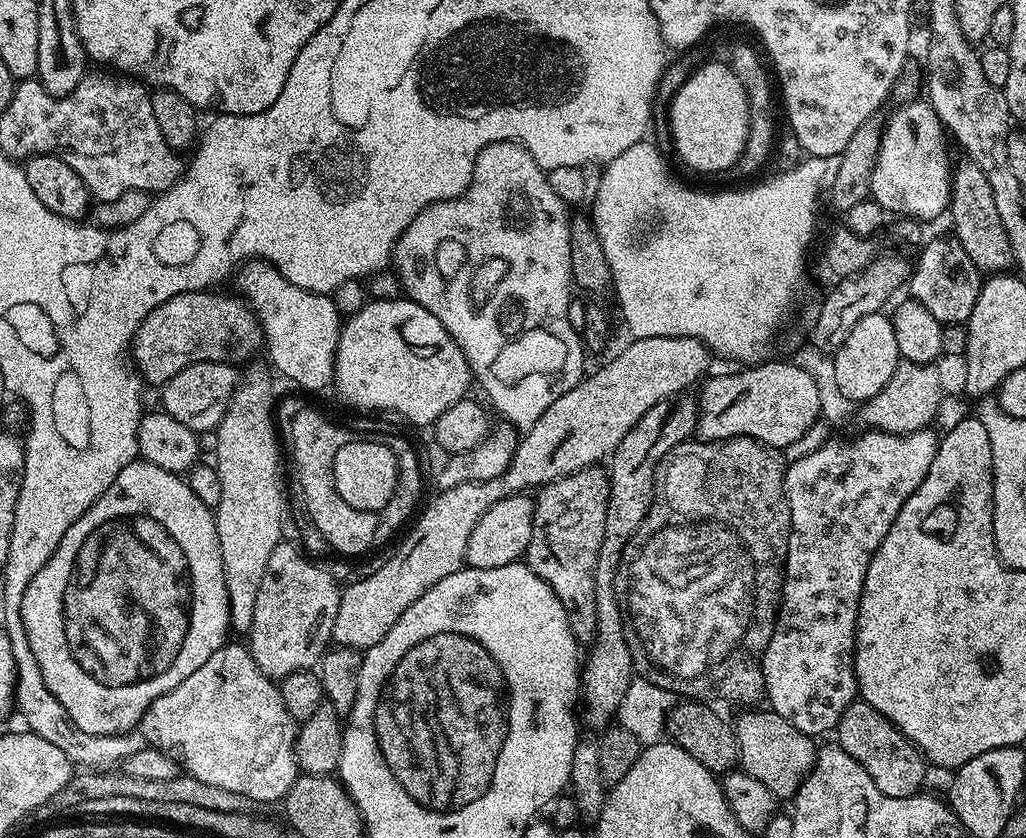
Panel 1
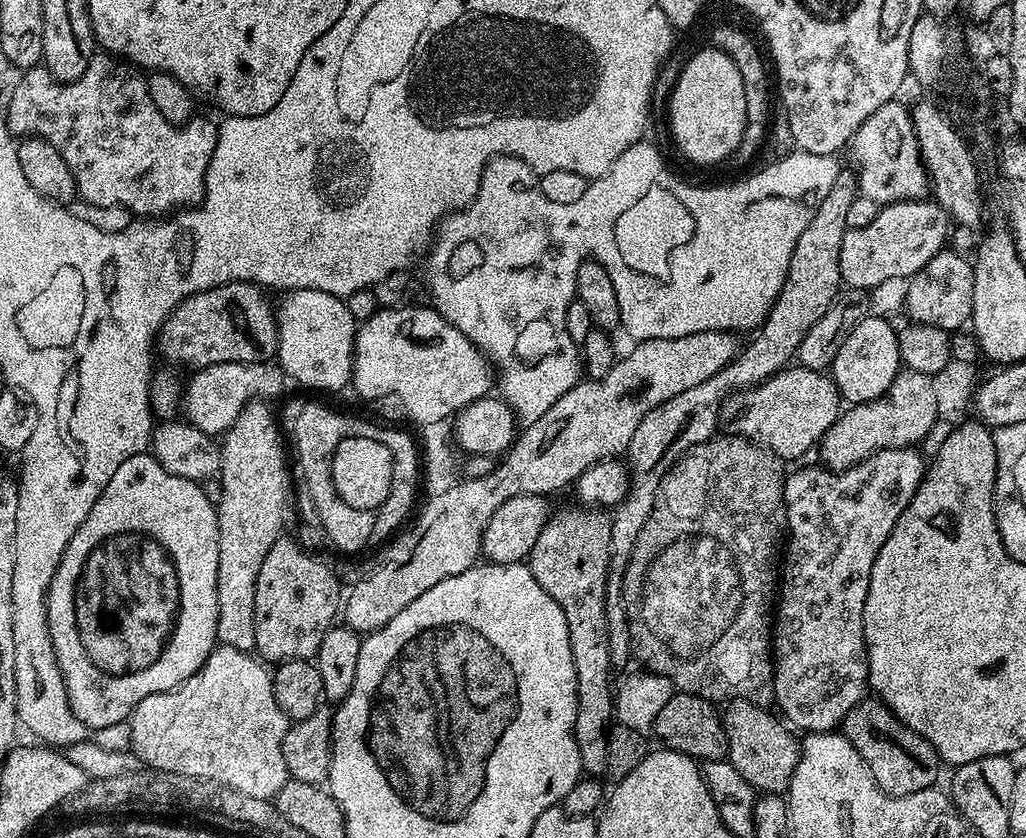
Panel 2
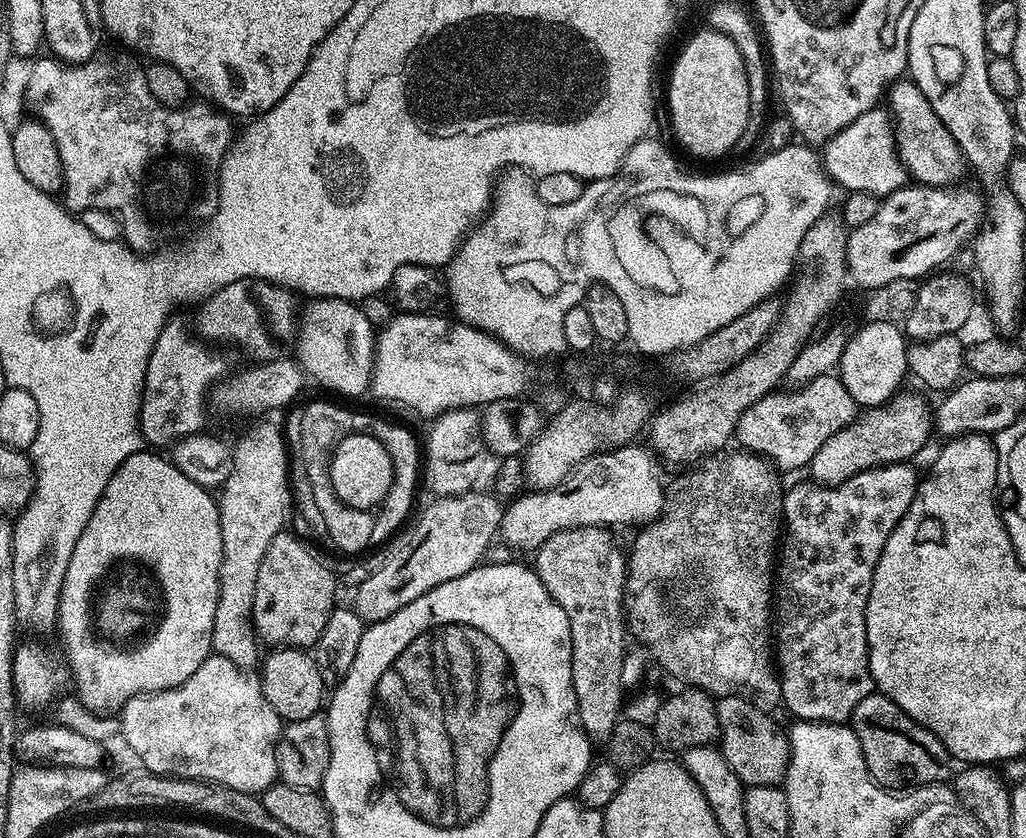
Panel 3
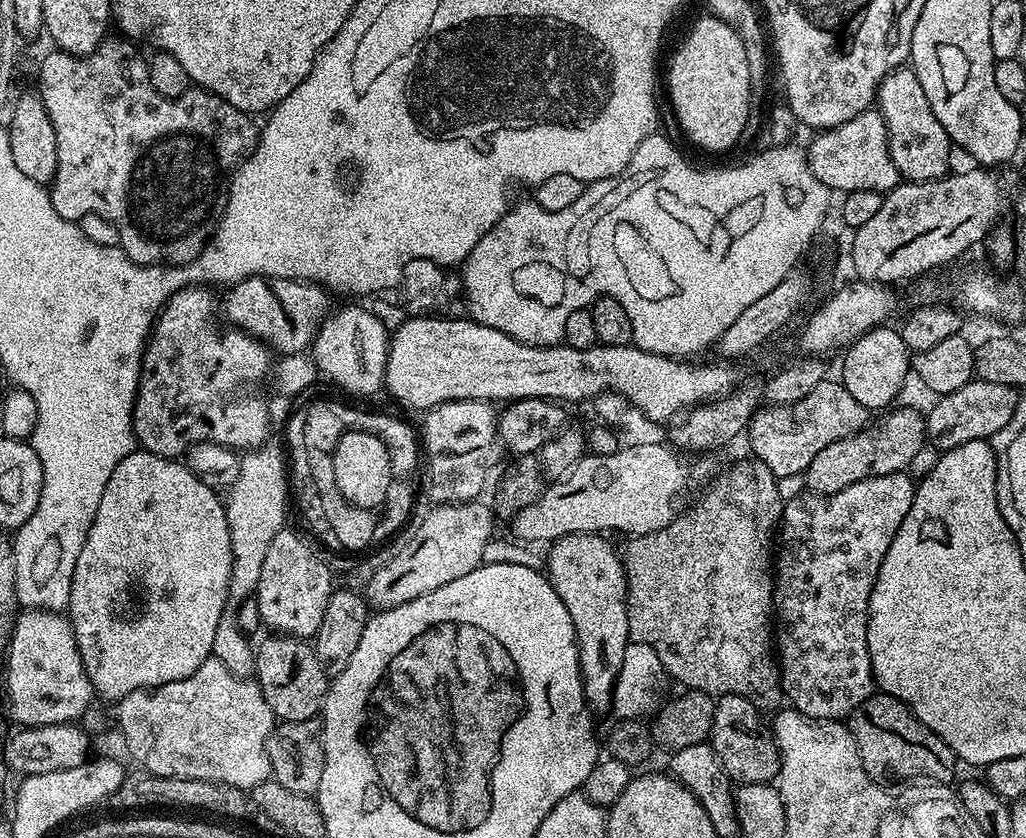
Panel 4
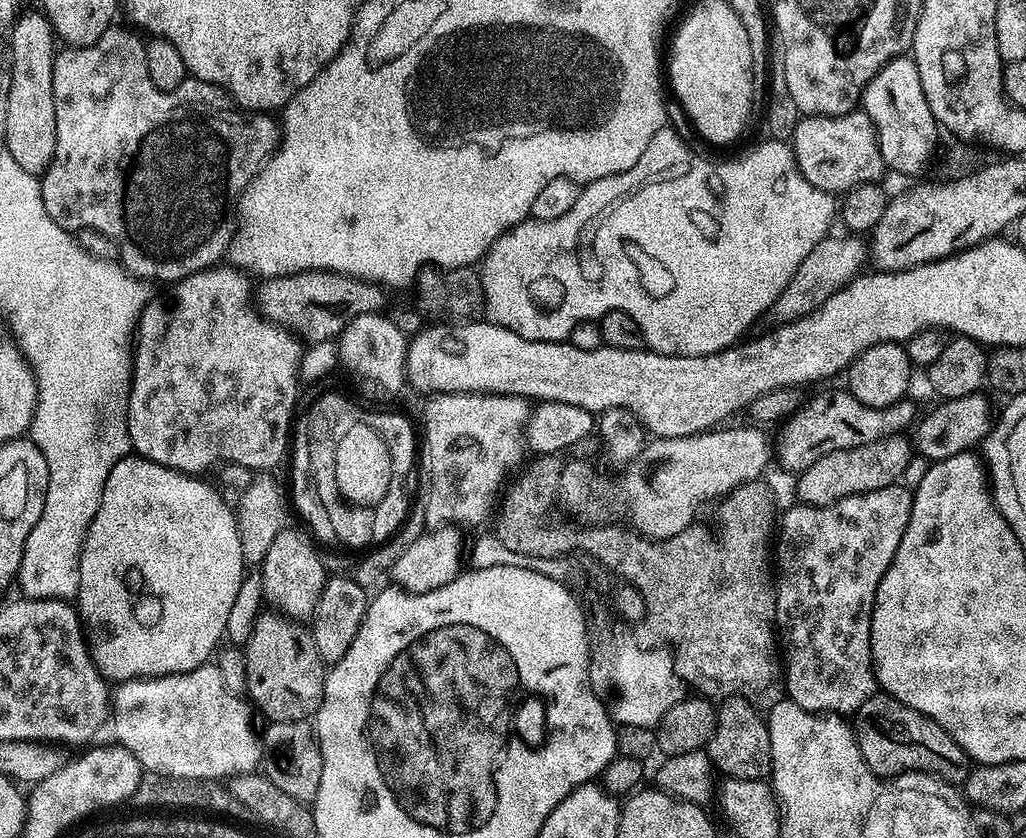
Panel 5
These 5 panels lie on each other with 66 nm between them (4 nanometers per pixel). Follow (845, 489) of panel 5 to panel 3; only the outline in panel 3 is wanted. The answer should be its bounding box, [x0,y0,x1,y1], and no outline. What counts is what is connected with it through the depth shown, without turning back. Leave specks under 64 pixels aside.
[809,390,934,487]

